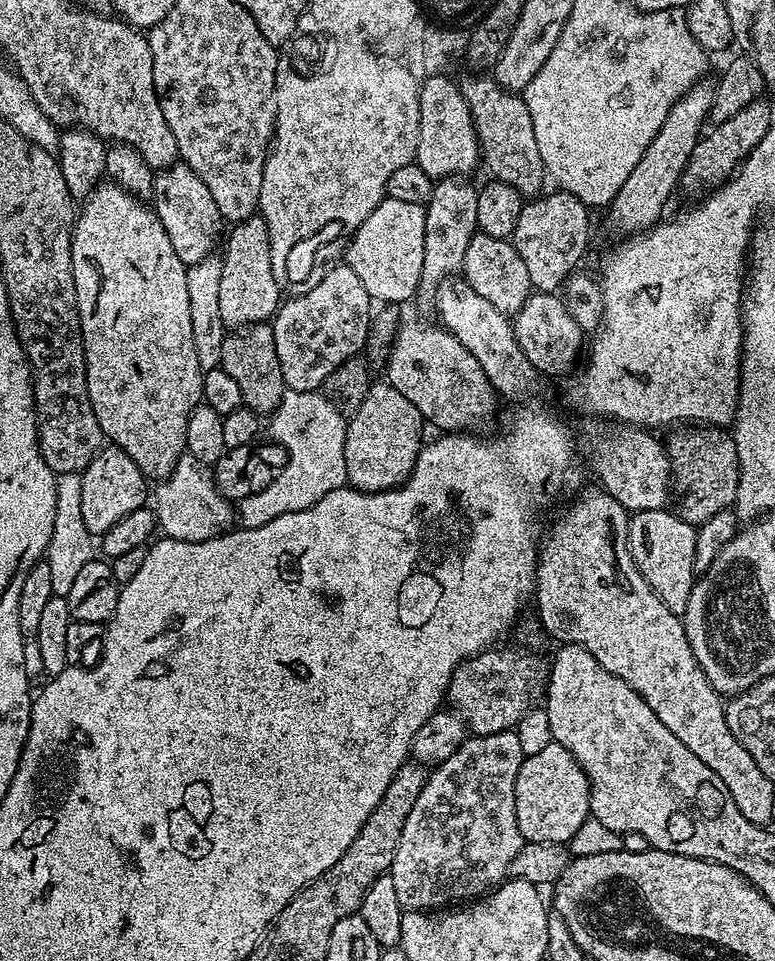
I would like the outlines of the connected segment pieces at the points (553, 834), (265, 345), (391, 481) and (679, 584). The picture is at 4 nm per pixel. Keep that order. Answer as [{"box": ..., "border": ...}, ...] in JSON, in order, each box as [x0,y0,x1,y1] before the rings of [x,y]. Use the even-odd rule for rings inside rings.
[{"box":[516,742,589,845],"border":[[[548,742],[545,748],[525,755],[516,779],[516,817],[518,830],[530,844],[554,842],[567,845],[578,826],[589,819],[588,779],[578,762],[562,745]]]},{"box":[219,323,286,414],"border":[[[271,323],[252,324],[248,328],[229,331],[222,342],[222,358],[219,367],[224,368],[226,374],[230,374],[230,378],[234,378],[234,382],[238,382],[238,386],[242,390],[244,407],[253,408],[255,412],[261,414],[271,414],[282,402],[286,389],[282,378],[282,366],[278,366],[278,350],[274,350]]]},{"box":[347,382,426,492],"border":[[[376,382],[369,387],[362,406],[347,417],[347,422],[348,484],[359,492],[385,492],[400,487],[414,470],[425,439],[426,422],[421,418],[418,406],[414,406],[414,402],[408,401],[403,394],[398,394],[392,384]]]},{"box":[628,507,697,614],"border":[[[667,507],[631,513],[628,521],[628,549],[636,569],[646,578],[658,598],[672,612],[682,614],[690,600],[690,590],[697,579],[694,570],[694,546],[697,525],[686,523]]]}]

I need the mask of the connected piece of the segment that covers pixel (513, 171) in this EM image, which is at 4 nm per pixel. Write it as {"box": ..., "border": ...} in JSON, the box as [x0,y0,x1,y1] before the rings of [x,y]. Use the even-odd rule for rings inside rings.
{"box":[459,74,546,198],"border":[[[472,74],[459,81],[460,93],[470,108],[476,140],[480,144],[480,159],[488,167],[491,179],[514,186],[521,196],[535,198],[546,184],[542,154],[538,154],[538,141],[534,139],[534,122],[530,122],[530,110],[526,110],[523,95],[507,92],[488,74]]]}

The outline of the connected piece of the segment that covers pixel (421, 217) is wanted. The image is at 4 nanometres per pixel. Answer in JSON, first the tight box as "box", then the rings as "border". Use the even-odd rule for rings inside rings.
{"box":[346,196,426,306],"border":[[[388,196],[381,200],[370,214],[370,218],[366,218],[366,222],[362,222],[351,233],[352,241],[349,239],[346,244],[346,263],[350,266],[350,270],[354,270],[354,274],[358,274],[362,286],[366,286],[366,294],[374,302],[379,302],[384,306],[400,306],[403,300],[417,295],[422,278],[422,258],[426,246],[426,214],[424,210],[424,204],[402,202]]]}

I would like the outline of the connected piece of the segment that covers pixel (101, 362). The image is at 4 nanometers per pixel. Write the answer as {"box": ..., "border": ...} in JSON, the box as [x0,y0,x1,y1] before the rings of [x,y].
{"box":[72,182,204,482],"border":[[[101,182],[92,195],[83,201],[76,217],[76,229],[72,232],[72,273],[74,274],[74,294],[78,306],[80,329],[84,339],[84,357],[86,358],[86,382],[90,402],[94,406],[94,418],[98,418],[98,426],[102,426],[105,437],[115,447],[120,448],[142,470],[142,474],[149,481],[159,482],[165,480],[174,470],[180,456],[186,452],[186,426],[190,422],[193,408],[202,400],[202,382],[204,372],[198,362],[198,353],[194,350],[194,329],[190,326],[190,293],[186,291],[186,274],[188,269],[174,254],[174,246],[162,222],[156,217],[155,211],[145,201],[137,196],[131,196],[122,186],[111,182]]]}

